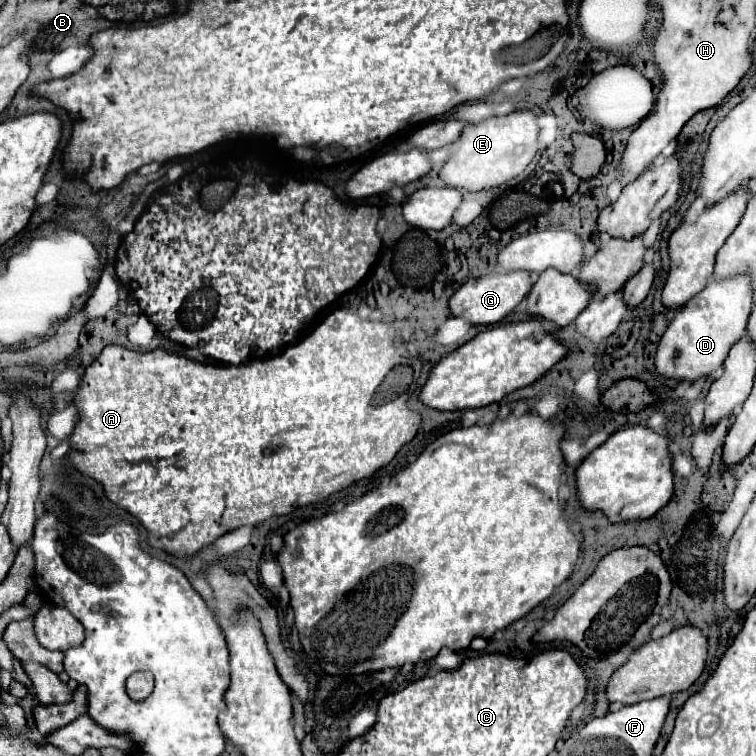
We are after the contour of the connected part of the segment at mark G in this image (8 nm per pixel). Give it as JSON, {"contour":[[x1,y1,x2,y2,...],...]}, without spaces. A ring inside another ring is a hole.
{"contour":[[510,271,510,273,488,273,478,279,468,279,448,301,448,309,454,317,462,317,472,325,494,325,504,321,512,309,522,303,532,287,532,275,526,271]]}

